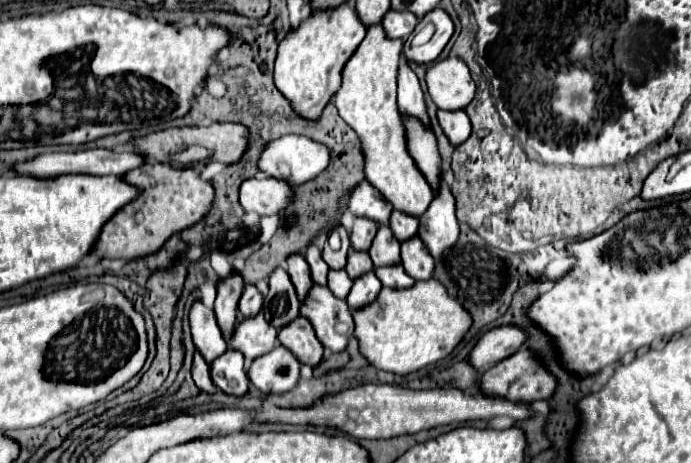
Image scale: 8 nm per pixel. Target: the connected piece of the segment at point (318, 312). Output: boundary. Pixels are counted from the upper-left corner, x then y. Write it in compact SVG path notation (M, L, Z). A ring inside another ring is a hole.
M314 285L306 303L302 305L302 315L312 323L316 337L330 353L342 353L348 347L348 339L354 331L352 309L346 301L336 299L328 287Z

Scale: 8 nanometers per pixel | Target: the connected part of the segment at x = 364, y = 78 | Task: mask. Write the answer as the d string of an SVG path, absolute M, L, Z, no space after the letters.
M380 23L376 27L368 27L358 51L344 65L342 85L334 95L334 105L338 107L340 117L358 133L362 141L362 151L366 157L364 173L368 183L372 183L372 187L376 187L396 211L420 217L428 209L428 203L432 203L434 193L408 155L406 133L396 111L396 75L402 47L404 41L388 39Z

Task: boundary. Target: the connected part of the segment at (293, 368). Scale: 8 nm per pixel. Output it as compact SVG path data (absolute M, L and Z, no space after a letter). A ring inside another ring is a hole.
M278 345L274 351L258 357L250 371L250 383L258 387L262 393L284 393L296 387L300 379L300 361L286 351L286 347Z

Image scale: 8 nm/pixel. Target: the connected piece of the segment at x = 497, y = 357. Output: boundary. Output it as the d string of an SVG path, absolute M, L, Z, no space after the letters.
M500 325L484 333L470 353L470 363L476 369L490 369L508 355L516 353L528 339L528 333L518 325Z

